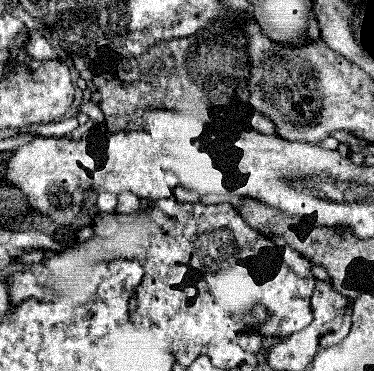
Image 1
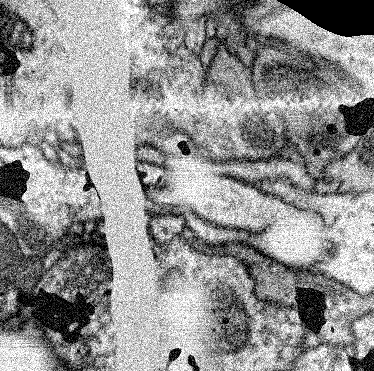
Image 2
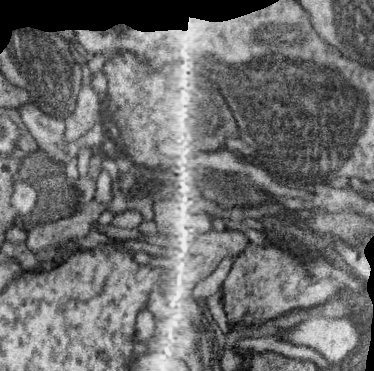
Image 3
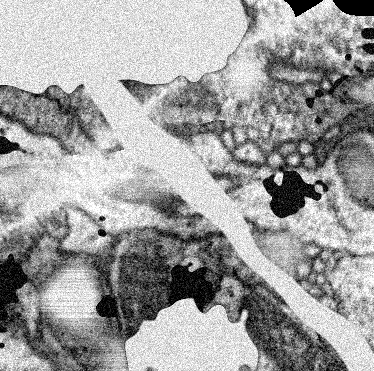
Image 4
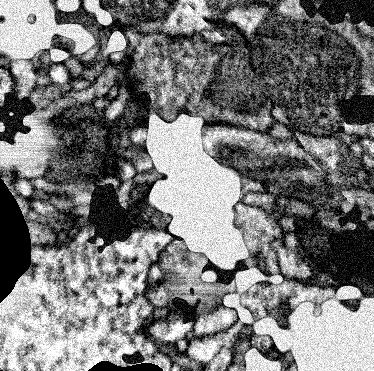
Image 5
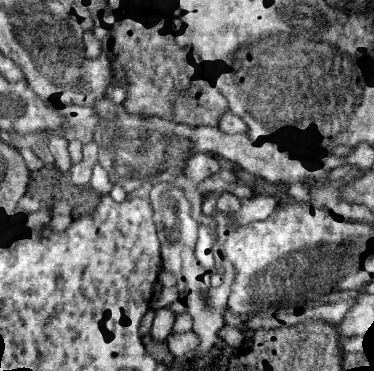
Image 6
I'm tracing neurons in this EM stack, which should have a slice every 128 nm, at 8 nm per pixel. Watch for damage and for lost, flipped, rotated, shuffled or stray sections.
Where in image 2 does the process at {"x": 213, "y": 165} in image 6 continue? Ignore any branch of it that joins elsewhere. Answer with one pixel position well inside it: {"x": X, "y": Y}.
{"x": 165, "y": 228}

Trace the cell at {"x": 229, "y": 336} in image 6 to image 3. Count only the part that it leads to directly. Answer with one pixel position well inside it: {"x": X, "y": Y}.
{"x": 231, "y": 362}

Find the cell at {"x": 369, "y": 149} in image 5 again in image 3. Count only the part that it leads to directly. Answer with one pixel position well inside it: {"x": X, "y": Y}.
{"x": 358, "y": 186}

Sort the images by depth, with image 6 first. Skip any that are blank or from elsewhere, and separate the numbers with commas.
6, 3, 5, 1, 4, 2

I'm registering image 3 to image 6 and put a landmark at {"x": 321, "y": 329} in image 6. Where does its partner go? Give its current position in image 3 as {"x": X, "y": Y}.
{"x": 312, "y": 352}

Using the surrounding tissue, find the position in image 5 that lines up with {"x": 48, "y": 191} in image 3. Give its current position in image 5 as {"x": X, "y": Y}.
{"x": 75, "y": 143}

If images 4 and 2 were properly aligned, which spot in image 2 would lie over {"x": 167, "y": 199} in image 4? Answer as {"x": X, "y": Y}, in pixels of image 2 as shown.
{"x": 232, "y": 197}

